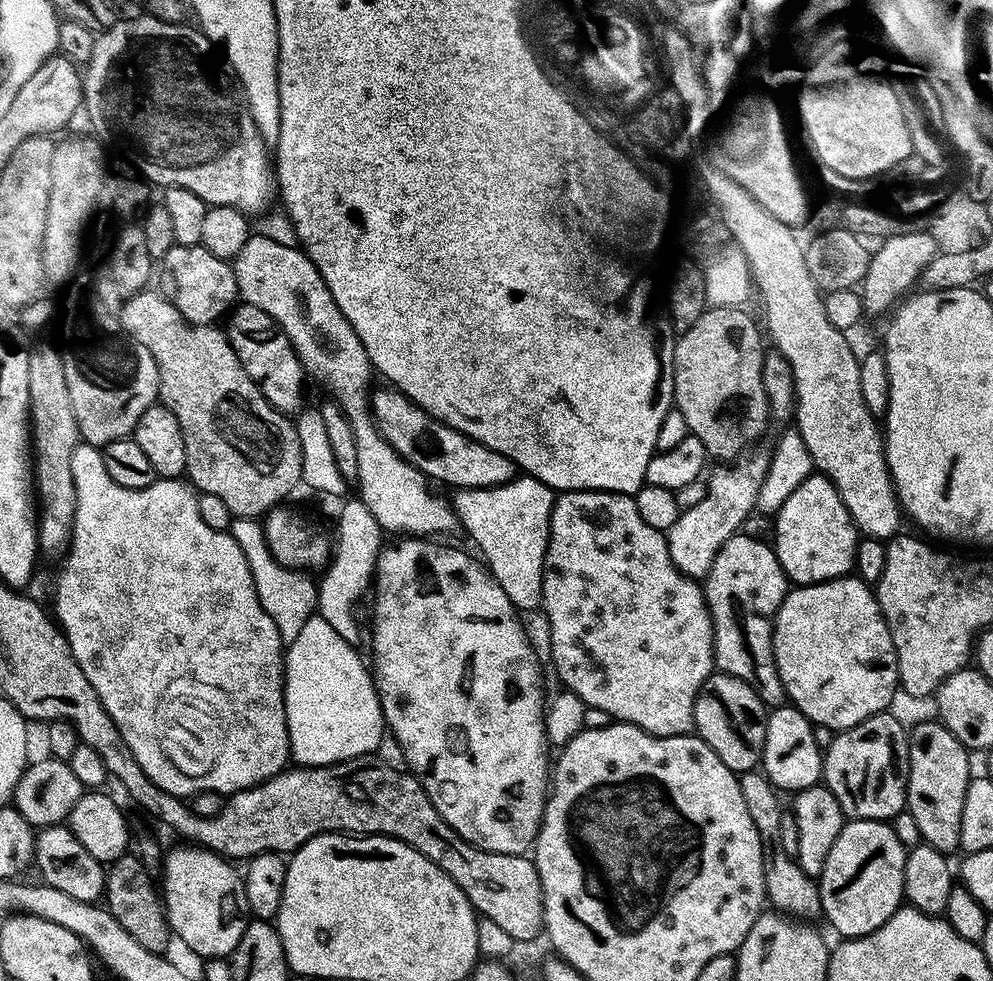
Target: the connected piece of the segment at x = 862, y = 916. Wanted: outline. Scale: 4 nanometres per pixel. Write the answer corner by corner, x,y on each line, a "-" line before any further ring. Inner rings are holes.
849,819
838,834
838,842
830,846
826,866
818,877
820,911
823,919
828,919
832,923
833,930
841,932
841,937
844,938
865,936
878,930
878,926
885,924
902,907
905,866
906,849
902,846
902,842
898,842
898,834
894,834
891,823
882,820

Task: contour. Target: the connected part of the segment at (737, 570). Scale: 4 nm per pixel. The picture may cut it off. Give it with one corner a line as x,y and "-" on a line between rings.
737,534
729,538
722,550
714,558
708,575
703,577
702,587
704,601
708,604
708,613
712,619
712,654
717,669
734,678
742,678
760,695
761,702
769,709
779,708
786,697
782,678
778,674
778,666
774,658
772,645
772,622
776,619
776,611
788,597
790,581
784,572
771,543
763,544
752,536

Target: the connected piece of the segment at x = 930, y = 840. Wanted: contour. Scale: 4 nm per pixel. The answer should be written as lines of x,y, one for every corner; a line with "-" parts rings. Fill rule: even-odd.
924,720
908,732
908,789
906,810
914,814
921,841
934,850
952,854
960,848
962,806
974,769
968,765
969,749
944,723

